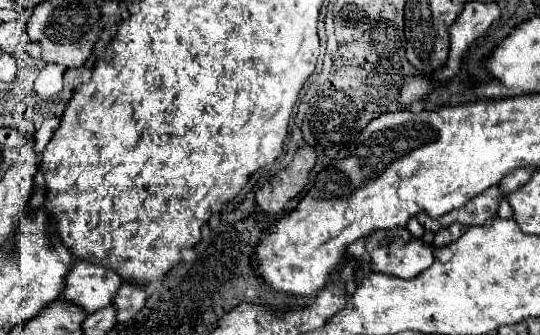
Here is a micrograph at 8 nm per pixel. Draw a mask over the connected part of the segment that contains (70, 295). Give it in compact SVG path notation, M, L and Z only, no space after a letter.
M78 257L60 297L82 307L86 313L94 313L112 303L120 285L122 277L118 271Z

